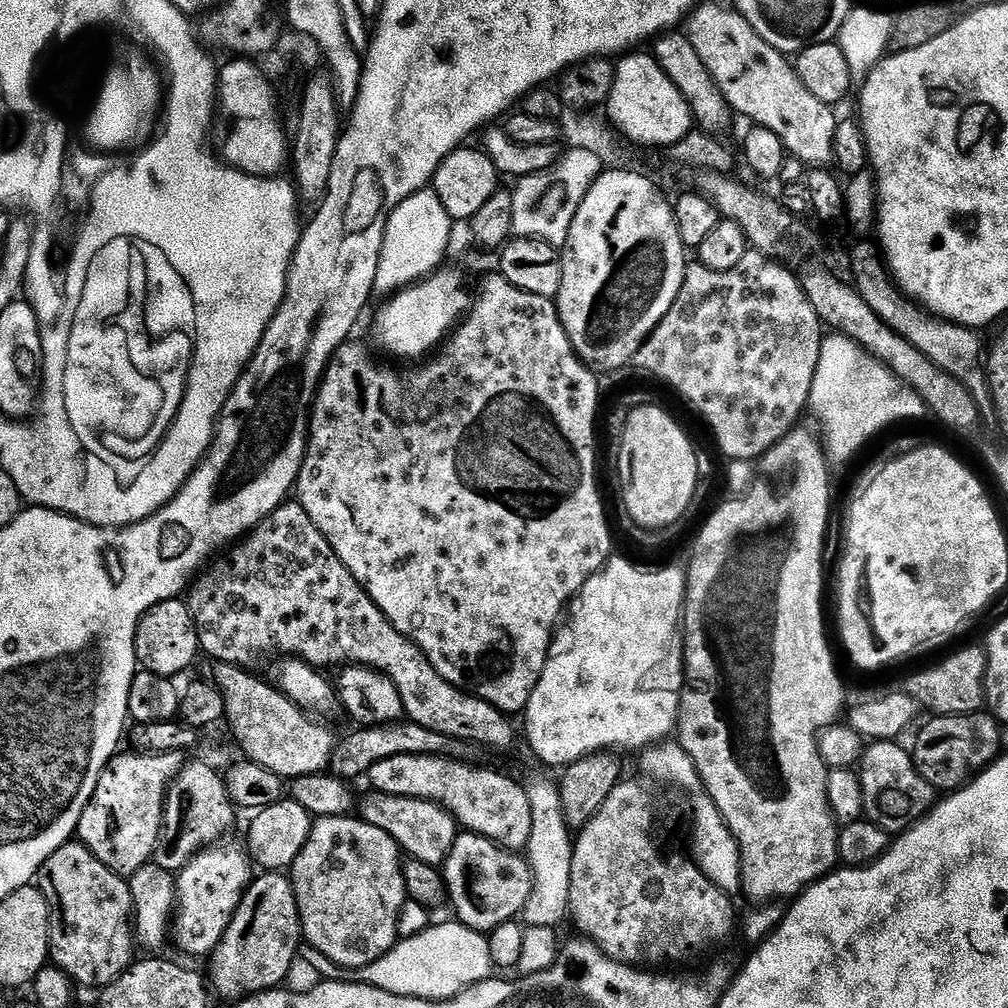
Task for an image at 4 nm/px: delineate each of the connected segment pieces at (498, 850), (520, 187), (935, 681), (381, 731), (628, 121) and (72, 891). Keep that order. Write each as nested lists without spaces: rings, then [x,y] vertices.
[[[461,831],[450,854],[444,859],[442,875],[447,899],[452,900],[455,919],[476,932],[491,934],[508,921],[515,921],[526,906],[532,888],[532,870],[523,855],[480,836]]]
[[[567,149],[560,160],[544,172],[523,176],[511,191],[513,196],[512,234],[519,239],[540,240],[562,248],[568,240],[574,215],[592,182],[604,171],[600,158],[588,150]]]
[[[983,647],[964,648],[946,657],[941,664],[914,673],[902,688],[921,709],[929,708],[929,713],[937,716],[966,716],[985,707],[984,679],[987,669],[988,654]]]
[[[394,721],[377,726],[363,727],[355,729],[350,736],[343,738],[337,743],[332,752],[332,761],[329,764],[329,771],[335,778],[340,778],[346,782],[352,778],[367,775],[375,762],[396,757],[398,755],[414,756],[445,756],[454,759],[467,757],[470,751],[469,745],[460,739],[452,736],[438,734],[436,731],[426,730],[425,727],[418,726],[412,721]]]
[[[640,54],[619,57],[614,90],[606,105],[607,119],[621,137],[629,136],[636,144],[649,144],[652,148],[664,150],[684,139],[687,132],[693,131],[692,108],[651,54],[636,55]]]
[[[84,843],[63,844],[40,867],[38,887],[48,903],[51,963],[63,971],[70,981],[77,985],[80,983],[84,988],[103,990],[133,965],[136,956],[134,954],[138,952],[138,941],[134,927],[136,907],[131,883],[103,865]]]

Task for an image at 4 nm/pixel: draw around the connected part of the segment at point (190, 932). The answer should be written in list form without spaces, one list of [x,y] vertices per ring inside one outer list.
[[[220,842],[199,852],[175,877],[176,907],[170,936],[188,956],[211,957],[254,879],[254,861],[245,845],[228,843]]]

